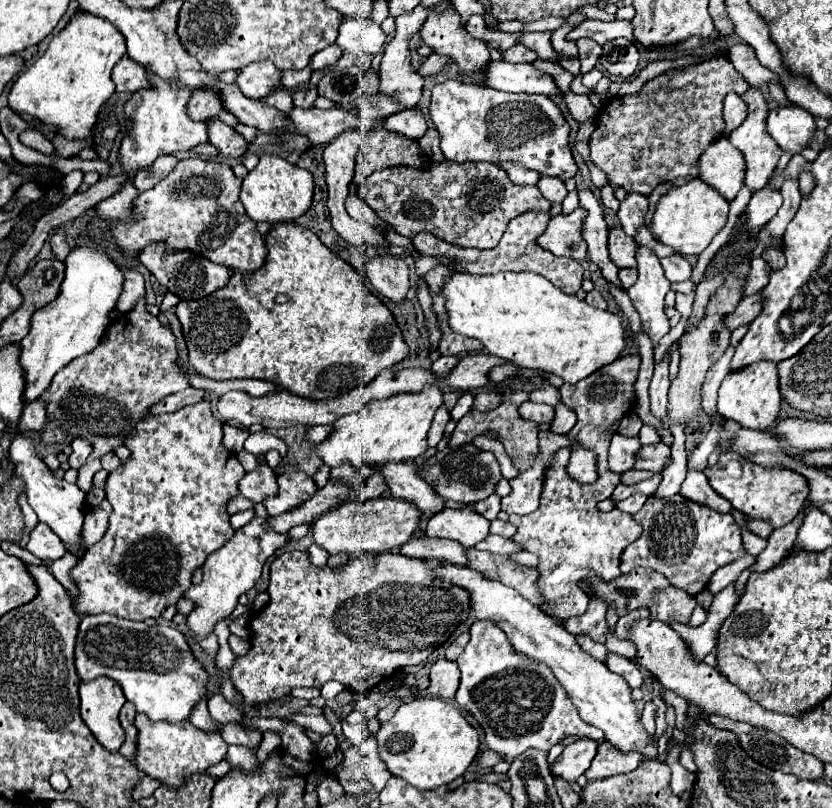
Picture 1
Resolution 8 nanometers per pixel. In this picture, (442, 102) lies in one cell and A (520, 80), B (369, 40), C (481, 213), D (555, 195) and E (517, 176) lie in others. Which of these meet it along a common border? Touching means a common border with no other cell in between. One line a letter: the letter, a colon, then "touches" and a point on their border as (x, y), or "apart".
A: touches (517, 92)
B: apart
C: touches (469, 161)
D: touches (553, 176)
E: touches (519, 163)

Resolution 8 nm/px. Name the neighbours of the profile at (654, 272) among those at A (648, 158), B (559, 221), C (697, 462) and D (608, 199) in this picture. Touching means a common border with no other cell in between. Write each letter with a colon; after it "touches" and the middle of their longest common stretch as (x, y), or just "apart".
A: apart
B: apart
C: apart
D: apart

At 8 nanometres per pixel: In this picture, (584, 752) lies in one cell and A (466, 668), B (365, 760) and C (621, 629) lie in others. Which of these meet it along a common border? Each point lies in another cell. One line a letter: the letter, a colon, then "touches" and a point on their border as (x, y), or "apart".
A: touches (590, 737)
B: apart
C: apart

